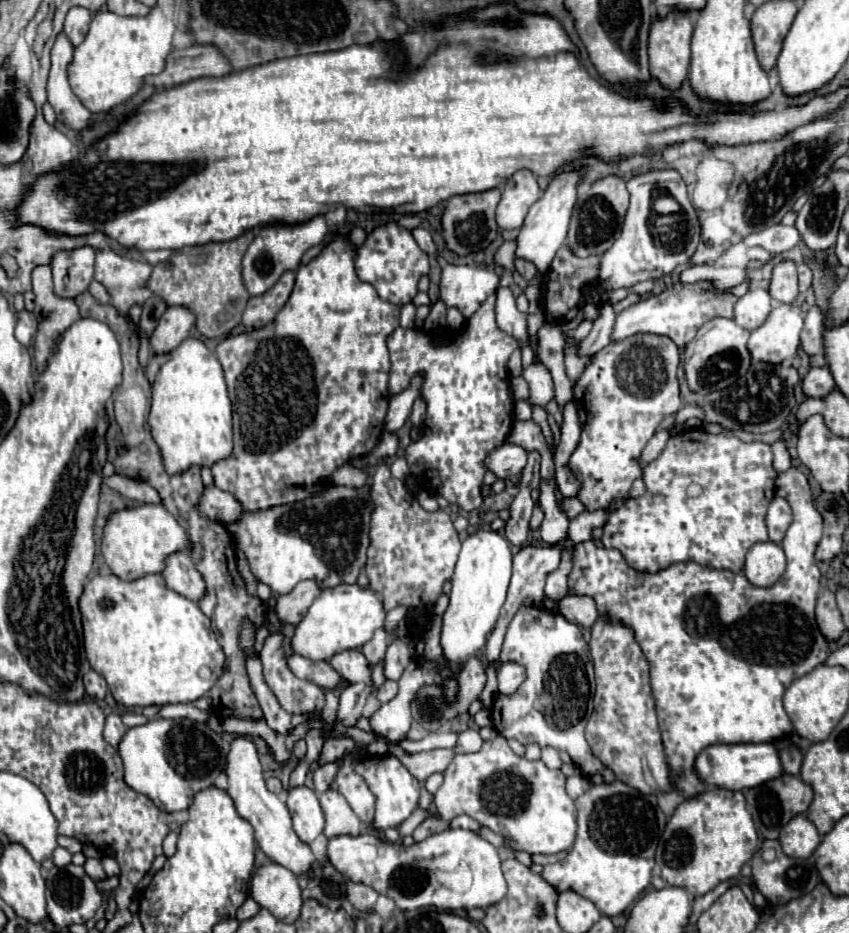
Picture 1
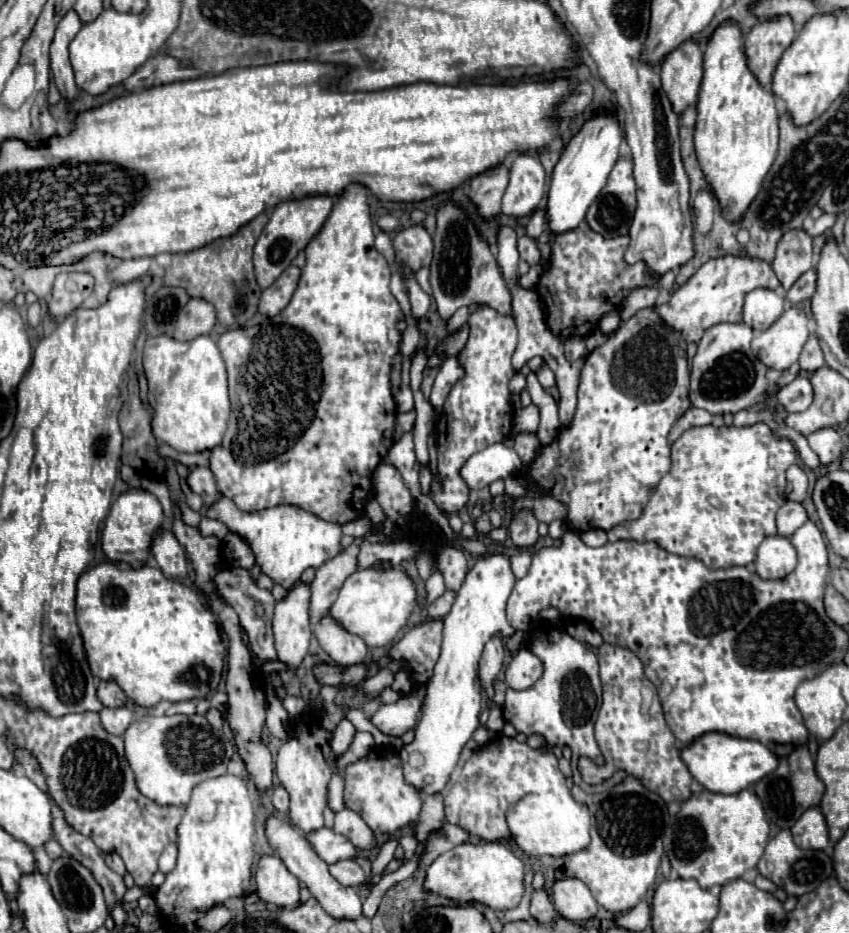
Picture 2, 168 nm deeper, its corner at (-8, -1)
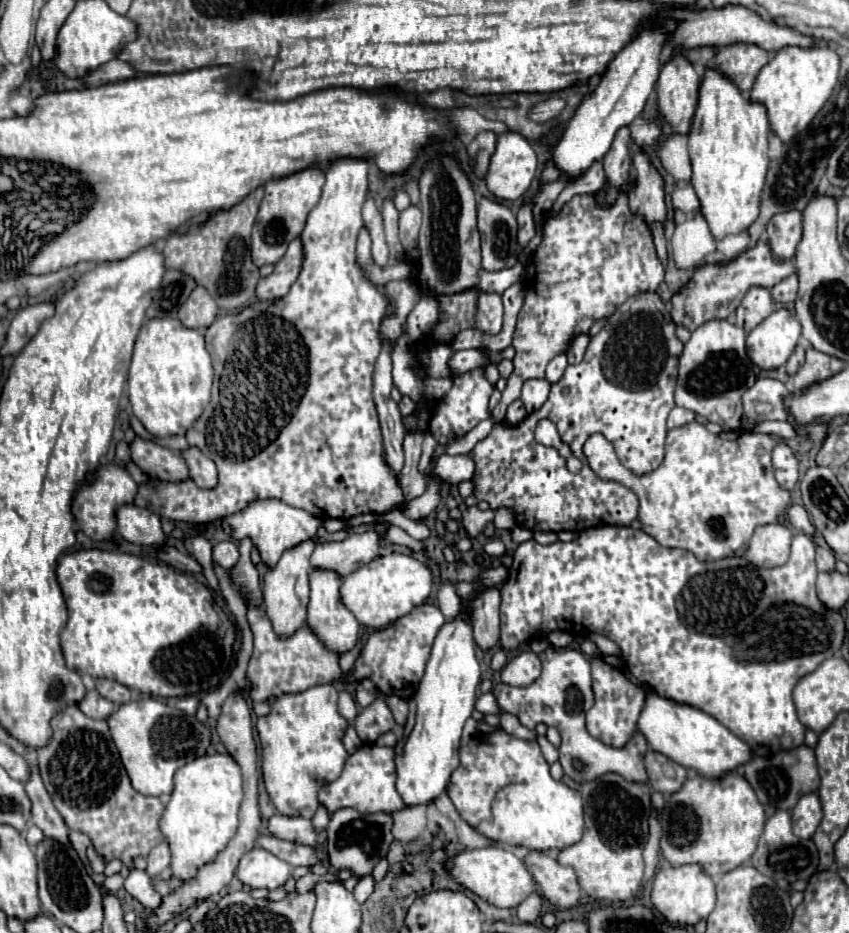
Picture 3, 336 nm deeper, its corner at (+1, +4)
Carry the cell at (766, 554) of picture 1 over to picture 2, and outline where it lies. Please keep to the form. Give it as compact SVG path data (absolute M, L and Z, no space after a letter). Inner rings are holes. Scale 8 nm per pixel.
M767 536L755 560L755 572L767 580L777 580L793 572L797 566L797 552L789 538L785 536Z

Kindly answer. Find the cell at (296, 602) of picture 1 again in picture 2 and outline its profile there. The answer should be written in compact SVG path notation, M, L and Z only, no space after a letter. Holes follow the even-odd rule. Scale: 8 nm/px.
M351 544L335 558L323 562L317 568L315 580L311 582L311 624L313 626L333 606L345 578L349 578L357 570L357 554L359 554L359 546Z

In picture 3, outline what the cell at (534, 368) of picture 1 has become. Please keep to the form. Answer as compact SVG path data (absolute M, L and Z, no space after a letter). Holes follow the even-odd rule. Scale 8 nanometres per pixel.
M516 399L516 401L508 407L508 411L506 411L506 423L508 423L508 425L518 425L526 415L528 415L528 413L526 413L526 409L522 407L522 401Z

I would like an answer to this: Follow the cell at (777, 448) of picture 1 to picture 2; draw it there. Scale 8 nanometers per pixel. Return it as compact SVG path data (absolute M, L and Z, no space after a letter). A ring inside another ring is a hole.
M793 464L787 470L787 498L795 502L803 502L807 496L807 474L801 466Z

